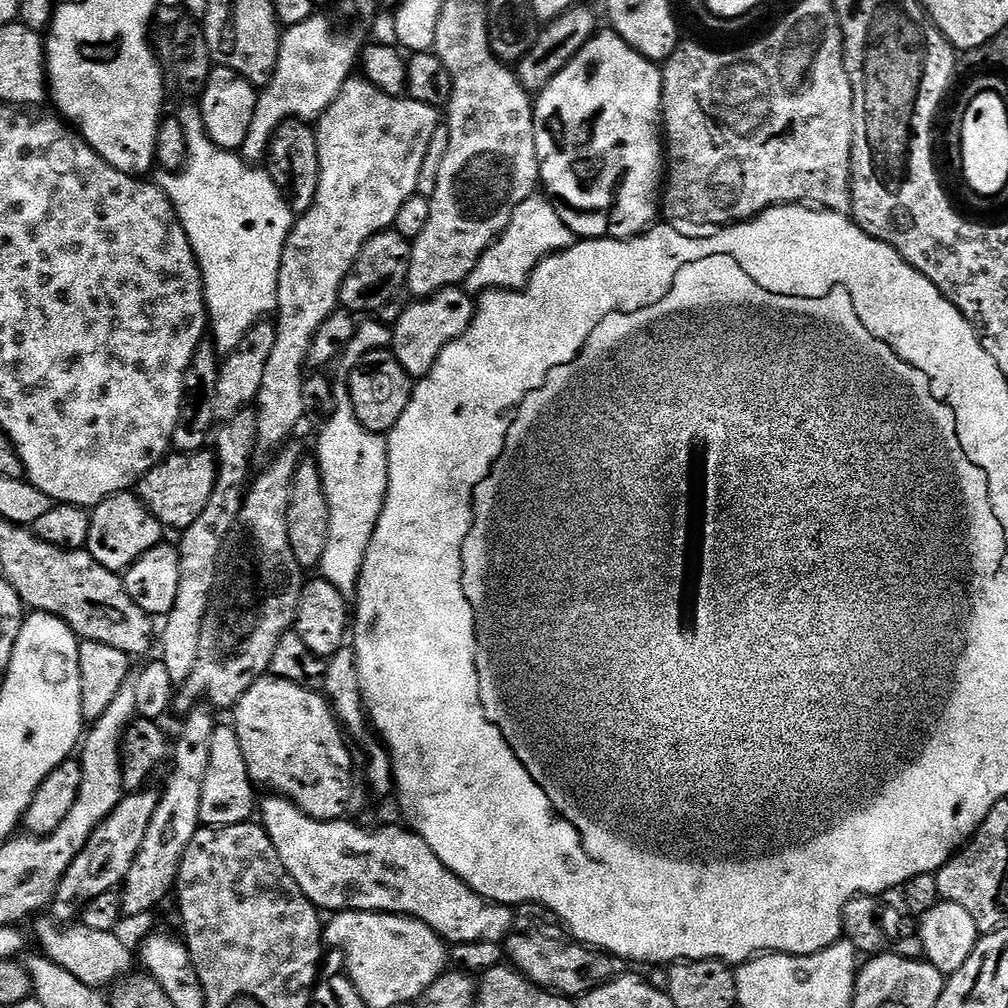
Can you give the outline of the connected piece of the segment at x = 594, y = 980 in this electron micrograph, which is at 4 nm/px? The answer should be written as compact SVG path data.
M513 931L506 941L506 956L517 972L535 982L540 988L547 988L569 998L579 998L585 992L593 992L598 986L608 984L625 975L626 962L621 956L612 956L579 942L559 944L540 932Z

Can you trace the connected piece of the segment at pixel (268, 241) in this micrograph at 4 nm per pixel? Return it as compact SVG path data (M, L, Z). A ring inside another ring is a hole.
M192 102L192 104L186 105L184 109L179 109L178 115L182 126L186 130L188 160L180 171L161 175L162 178L159 177L158 183L170 198L170 202L176 207L176 213L182 222L182 230L186 230L186 238L190 242L192 253L196 255L196 260L200 263L200 278L204 282L204 304L208 307L211 343L216 345L217 352L227 354L238 350L238 342L242 342L242 338L246 338L246 334L252 327L273 315L278 302L278 274L282 262L282 250L286 246L288 235L292 232L294 213L291 206L282 198L282 194L278 190L276 183L272 181L272 177L268 175L263 167L253 166L243 156L236 152L227 152L225 148L219 148L218 145L212 142L211 138L206 134L206 126L200 113L199 103Z

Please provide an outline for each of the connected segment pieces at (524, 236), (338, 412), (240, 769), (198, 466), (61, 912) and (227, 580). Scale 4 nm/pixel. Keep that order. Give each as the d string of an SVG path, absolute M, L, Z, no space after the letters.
M534 194L514 210L506 230L478 258L478 266L470 270L463 287L472 294L491 292L493 288L519 290L547 256L566 250L573 242L570 226L560 217L560 208L547 195Z
M333 383L332 393L334 414L323 421L320 445L314 453L330 506L330 538L318 572L343 596L352 598L360 582L370 538L378 526L388 496L388 442L381 433L372 432L360 423L347 383Z
M217 723L214 738L210 738L210 766L206 766L206 778L202 782L201 825L225 828L249 823L258 808L255 791L257 792L257 789L250 778L250 770L242 754L242 742L238 742L235 727L231 723Z
M208 450L169 454L141 478L138 485L140 501L152 511L154 518L158 518L165 529L186 529L190 522L198 519L202 510L206 510L206 502L210 502L210 494L214 494L216 465L215 455Z
M129 791L112 811L111 816L96 829L82 854L78 854L78 858L64 876L64 881L58 886L56 899L50 905L51 915L57 924L67 926L79 921L84 908L90 902L94 902L98 894L106 894L123 885L126 874L130 874L130 866L134 866L134 858L146 838L146 830L150 830L154 810L160 801L155 791L148 791Z
M289 442L269 459L272 461L261 472L259 469L258 475L251 481L236 525L220 551L216 585L212 591L210 606L206 610L206 618L202 622L202 639L198 642L198 662L194 662L194 674L190 674L174 700L175 711L180 711L180 714L191 712L198 702L203 701L200 700L203 696L212 700L213 709L235 709L242 694L246 694L246 690L250 690L250 686L254 686L254 682L268 672L270 658L274 658L278 642L295 625L298 602L306 583L306 572L301 568L298 558L294 558L294 550L290 550L286 514L290 510L294 474L301 459L299 446L296 442Z

